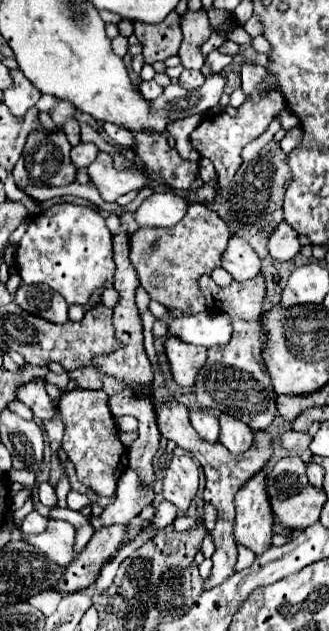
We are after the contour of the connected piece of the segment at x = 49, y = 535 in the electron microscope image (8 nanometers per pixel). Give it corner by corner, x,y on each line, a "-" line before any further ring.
50,519
44,533
24,537
24,541
32,543
40,551
44,551
52,561
66,567
68,561
74,561
74,537
76,529
70,523

